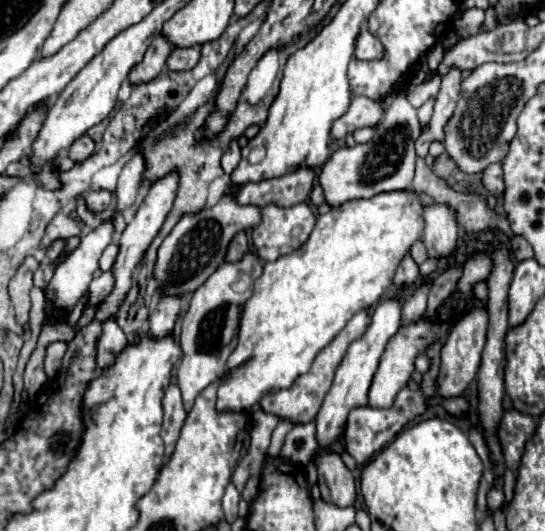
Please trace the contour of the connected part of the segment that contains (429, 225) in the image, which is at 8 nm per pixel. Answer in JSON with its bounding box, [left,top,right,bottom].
[424,204,458,258]

